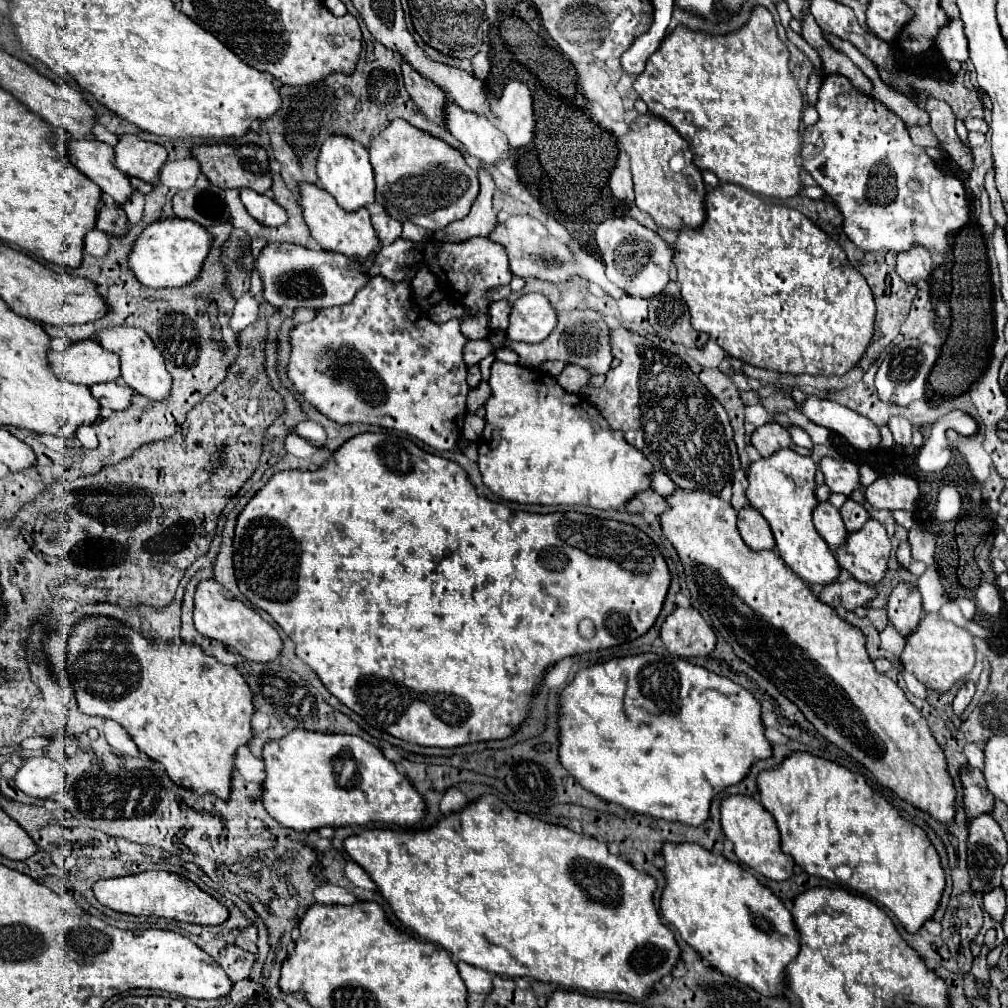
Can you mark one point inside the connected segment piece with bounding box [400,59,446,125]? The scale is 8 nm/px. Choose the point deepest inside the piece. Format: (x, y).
(424, 93)

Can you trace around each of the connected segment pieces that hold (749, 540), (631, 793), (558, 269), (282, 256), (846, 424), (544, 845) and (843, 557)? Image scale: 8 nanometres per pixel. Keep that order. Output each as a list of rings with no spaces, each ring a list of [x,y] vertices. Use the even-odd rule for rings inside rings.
[[[744,507],[738,511],[738,531],[750,549],[774,549],[768,521],[754,507]]]
[[[642,653],[636,657],[622,657],[622,659],[610,659],[606,663],[588,667],[578,671],[574,681],[564,689],[562,693],[562,707],[560,707],[560,763],[568,769],[570,775],[576,777],[576,781],[590,793],[598,795],[600,799],[608,803],[616,803],[628,811],[640,813],[640,815],[650,815],[656,819],[666,819],[666,821],[680,821],[686,825],[702,825],[710,817],[710,803],[712,799],[724,791],[730,785],[740,783],[750,767],[756,761],[772,757],[772,745],[764,735],[764,725],[762,725],[762,707],[760,701],[742,685],[734,683],[728,677],[714,675],[712,671],[686,663],[682,659],[670,657],[670,655],[656,655],[656,653]]]
[[[512,215],[508,217],[504,223],[498,223],[494,227],[494,231],[488,235],[488,239],[500,243],[510,257],[510,269],[514,275],[524,277],[524,279],[542,279],[542,281],[550,281],[550,283],[564,283],[568,279],[572,279],[574,275],[594,281],[600,287],[604,287],[606,291],[616,291],[616,285],[612,285],[604,273],[604,263],[600,259],[596,259],[592,253],[578,249],[572,251],[568,245],[560,243],[554,235],[548,233],[548,229],[534,217],[530,215]]]
[[[282,243],[268,245],[256,259],[256,271],[264,283],[264,297],[278,309],[300,309],[300,307],[334,307],[350,303],[360,287],[368,283],[368,277],[356,265],[356,261],[332,253],[332,251],[312,251],[300,245]]]
[[[810,395],[806,397],[806,403],[800,407],[800,411],[814,423],[842,435],[856,449],[868,451],[880,447],[878,427],[870,419],[864,419],[862,415],[848,411],[848,407],[844,405]]]
[[[484,795],[478,801],[470,803],[458,813],[450,813],[438,821],[438,825],[430,827],[428,831],[390,831],[390,829],[368,829],[362,835],[348,837],[344,841],[346,851],[350,857],[372,877],[372,881],[378,885],[382,897],[390,903],[396,917],[414,933],[418,933],[424,939],[430,939],[434,943],[440,943],[450,953],[458,955],[464,963],[480,967],[488,973],[496,975],[508,975],[508,977],[530,977],[534,981],[542,983],[556,983],[564,987],[574,989],[586,989],[586,991],[598,991],[598,993],[626,993],[632,999],[644,1001],[654,991],[654,983],[658,983],[662,977],[670,975],[676,963],[680,961],[680,947],[674,939],[674,933],[660,921],[660,915],[654,907],[654,891],[656,891],[656,879],[634,869],[622,855],[612,855],[606,843],[588,837],[578,835],[562,825],[550,825],[540,819],[532,819],[526,813],[512,811],[506,803],[502,803],[494,795]]]
[[[868,519],[860,531],[848,533],[844,545],[840,545],[834,555],[842,569],[850,571],[858,581],[876,585],[888,567],[890,539],[880,521]]]

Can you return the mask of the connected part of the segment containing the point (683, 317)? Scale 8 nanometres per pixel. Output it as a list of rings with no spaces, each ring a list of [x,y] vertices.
[[[670,279],[668,287],[664,287],[660,295],[654,295],[648,301],[648,309],[650,325],[654,325],[656,331],[662,337],[668,337],[672,343],[684,347],[702,347],[708,341],[706,333],[692,329],[688,305],[680,297],[678,281]]]

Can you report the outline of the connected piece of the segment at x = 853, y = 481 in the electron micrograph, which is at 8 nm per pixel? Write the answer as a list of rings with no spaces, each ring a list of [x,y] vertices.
[[[824,457],[820,461],[820,471],[826,477],[826,485],[832,493],[842,493],[850,497],[856,489],[860,489],[860,471],[858,465],[852,461],[836,461]]]

